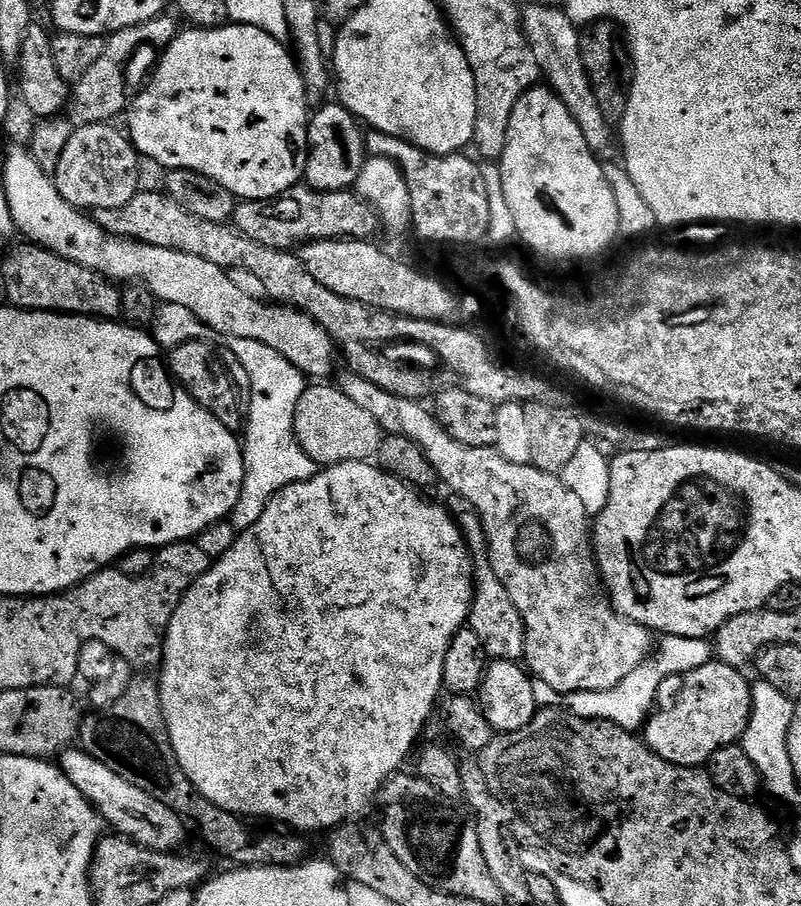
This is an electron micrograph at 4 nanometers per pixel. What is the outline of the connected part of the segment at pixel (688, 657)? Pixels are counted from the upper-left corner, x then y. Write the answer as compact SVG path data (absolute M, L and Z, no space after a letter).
M661 635L654 651L647 660L640 663L638 670L626 674L626 678L622 678L622 682L618 682L618 686L614 686L610 690L575 692L569 696L563 696L558 690L546 686L546 682L533 679L534 698L540 708L554 708L563 705L574 716L590 718L591 720L609 720L629 730L640 730L643 729L653 711L654 705L652 703L656 700L656 691L659 690L660 683L670 679L671 676L680 678L686 672L693 672L698 666L707 664L709 660L713 659L713 656L713 645L707 639L695 640L681 636Z

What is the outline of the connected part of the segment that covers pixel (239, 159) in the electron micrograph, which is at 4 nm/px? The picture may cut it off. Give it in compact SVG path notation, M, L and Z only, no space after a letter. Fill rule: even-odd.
M227 23L222 28L192 28L188 32L181 31L163 49L160 65L152 76L152 81L141 90L135 93L130 107L126 112L128 120L127 135L145 161L153 160L161 164L164 170L190 170L198 174L206 174L206 178L214 178L230 194L234 194L241 201L246 200L269 200L280 196L286 190L297 187L304 175L304 167L308 161L308 121L310 119L310 101L308 91L304 85L304 79L300 73L300 67L296 65L296 57L281 41L270 38L262 30L245 24Z

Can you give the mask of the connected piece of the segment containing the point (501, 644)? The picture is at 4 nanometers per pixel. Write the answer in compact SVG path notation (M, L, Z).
M455 494L449 495L447 498L449 499L446 500L448 513L455 518L460 532L464 536L464 541L468 543L468 552L472 556L474 565L474 595L467 627L472 628L474 634L478 634L486 654L492 660L523 661L526 650L526 630L522 622L522 614L518 614L514 602L510 602L510 594L506 594L506 586L502 586L502 582L498 582L498 574L494 574L494 570L490 566L486 530L482 526L482 518L474 510L474 506L470 506L470 502L466 502L466 498Z

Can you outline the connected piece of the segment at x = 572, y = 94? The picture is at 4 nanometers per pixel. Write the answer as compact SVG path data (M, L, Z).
M529 3L523 9L522 19L524 33L534 50L534 56L538 58L541 77L546 81L547 87L558 98L562 98L564 105L572 111L572 116L578 122L578 130L582 130L582 138L586 138L593 152L603 154L611 146L612 138L614 142L614 128L602 114L592 84L584 73L580 57L581 29L570 19L563 7L551 8Z

